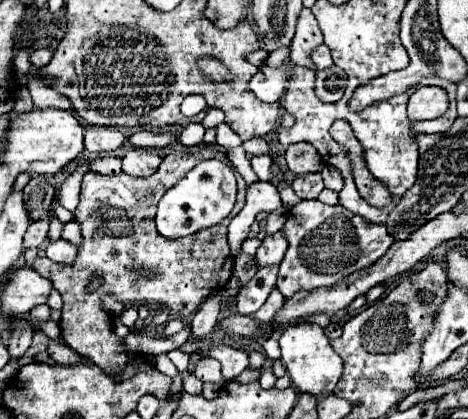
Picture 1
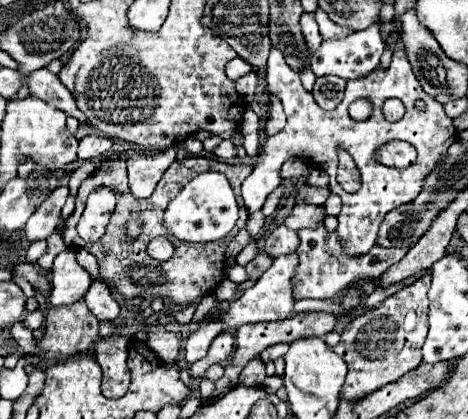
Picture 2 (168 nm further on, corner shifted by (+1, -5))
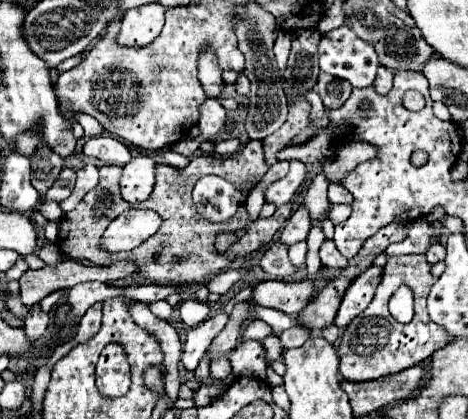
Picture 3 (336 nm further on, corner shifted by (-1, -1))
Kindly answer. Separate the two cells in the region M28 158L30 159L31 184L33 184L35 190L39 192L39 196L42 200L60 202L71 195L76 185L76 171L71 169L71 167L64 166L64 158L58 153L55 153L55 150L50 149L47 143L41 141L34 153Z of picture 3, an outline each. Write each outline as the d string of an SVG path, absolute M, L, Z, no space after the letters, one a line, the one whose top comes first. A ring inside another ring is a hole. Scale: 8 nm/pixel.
M42 141L28 158L30 159L31 184L42 198L57 180L59 172L62 171L64 158Z
M63 166L62 171L60 171L59 176L57 176L57 180L55 180L55 183L41 199L55 202L67 199L76 185L75 173L76 171L71 169L71 167Z

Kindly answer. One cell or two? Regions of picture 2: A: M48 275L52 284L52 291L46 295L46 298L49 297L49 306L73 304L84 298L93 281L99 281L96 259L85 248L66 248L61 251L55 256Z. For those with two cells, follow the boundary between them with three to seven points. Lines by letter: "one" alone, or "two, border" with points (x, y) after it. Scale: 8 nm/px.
A: two, border (73, 249), (75, 260), (93, 280)

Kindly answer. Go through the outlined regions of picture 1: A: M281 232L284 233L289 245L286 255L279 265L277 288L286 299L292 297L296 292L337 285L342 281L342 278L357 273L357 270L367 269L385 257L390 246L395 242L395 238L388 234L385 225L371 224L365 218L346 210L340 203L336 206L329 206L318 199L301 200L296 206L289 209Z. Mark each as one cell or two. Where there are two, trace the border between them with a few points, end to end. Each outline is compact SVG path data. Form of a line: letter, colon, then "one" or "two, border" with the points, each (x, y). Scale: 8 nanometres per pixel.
A: one

